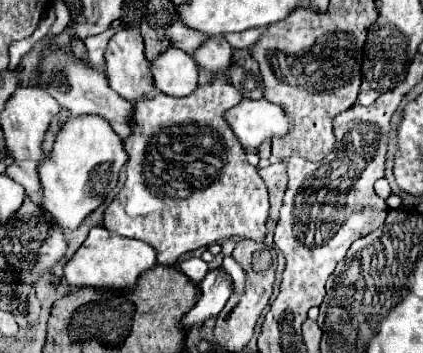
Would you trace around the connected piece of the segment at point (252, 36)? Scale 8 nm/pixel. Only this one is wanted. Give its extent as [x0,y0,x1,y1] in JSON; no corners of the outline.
[225,28,261,48]

